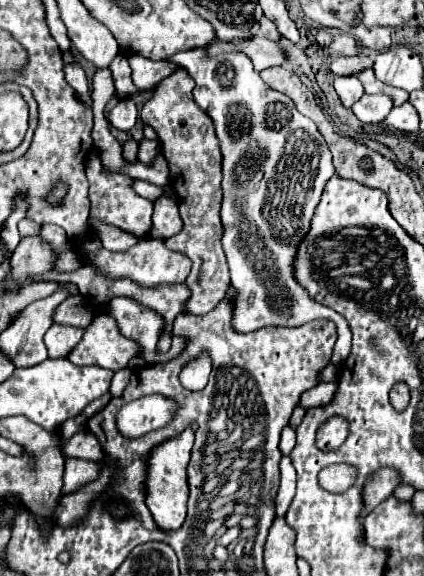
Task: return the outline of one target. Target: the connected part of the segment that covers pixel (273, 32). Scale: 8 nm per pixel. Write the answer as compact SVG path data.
M263 16L263 20L259 20L259 24L261 24L261 34L263 34L265 38L269 38L269 40L273 40L273 42L281 40L281 34L277 32L275 24L273 24L269 18L265 18L265 16Z

